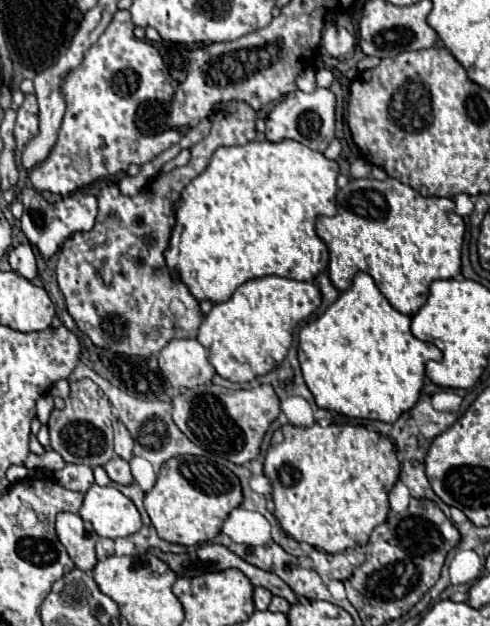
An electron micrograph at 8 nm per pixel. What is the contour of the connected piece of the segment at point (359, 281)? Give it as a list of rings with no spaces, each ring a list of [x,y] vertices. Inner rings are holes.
[[[363,271],[355,275],[351,289],[299,333],[299,363],[317,405],[347,417],[395,423],[401,413],[415,407],[425,363],[431,359],[441,361],[443,353],[411,333],[411,317],[393,309]]]

